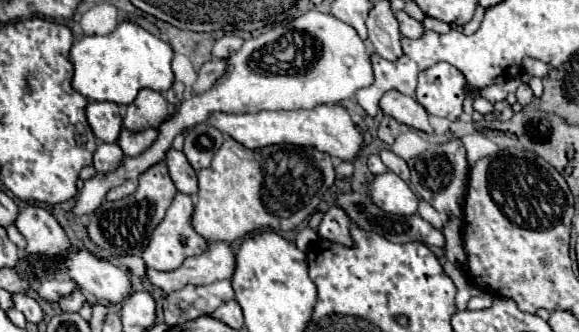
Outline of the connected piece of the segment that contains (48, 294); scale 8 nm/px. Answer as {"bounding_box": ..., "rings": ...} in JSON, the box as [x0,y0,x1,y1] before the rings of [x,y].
{"bounding_box":[37,278,77,304],"rings":[[[51,278],[51,280],[41,282],[37,294],[39,294],[39,298],[43,298],[47,302],[57,304],[63,296],[71,294],[71,290],[75,290],[75,286],[77,284],[73,280],[55,280],[55,278]]]}

